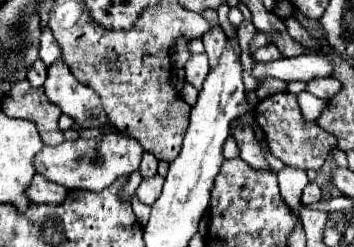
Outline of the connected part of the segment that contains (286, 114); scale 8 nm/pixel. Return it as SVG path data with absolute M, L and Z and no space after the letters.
M277 92L277 94L261 100L255 106L253 116L265 132L265 144L267 144L269 152L275 158L279 158L281 162L285 162L287 166L301 168L301 170L319 170L323 166L325 158L329 156L329 152L337 146L335 136L331 136L329 132L319 128L315 120L309 122L303 118L301 108L297 104L297 96L291 92Z

